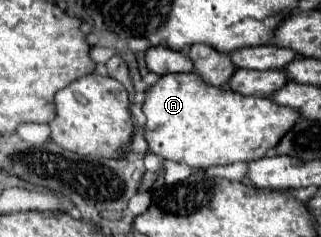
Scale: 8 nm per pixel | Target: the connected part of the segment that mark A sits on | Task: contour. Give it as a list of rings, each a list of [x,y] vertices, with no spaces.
[[[175,73],[175,75],[163,75],[159,83],[155,83],[149,91],[147,91],[147,99],[143,103],[143,113],[147,117],[147,125],[145,125],[145,139],[149,143],[149,153],[155,153],[157,157],[161,159],[171,159],[171,161],[177,161],[177,163],[187,163],[189,167],[193,169],[207,169],[207,167],[213,167],[213,165],[229,165],[229,163],[235,163],[235,161],[253,161],[253,159],[261,159],[265,157],[271,149],[275,149],[275,145],[281,141],[281,137],[299,121],[299,111],[293,111],[293,109],[287,109],[287,107],[281,107],[281,105],[275,105],[275,101],[271,101],[269,97],[245,97],[229,87],[213,87],[213,85],[207,85],[197,73]]]

